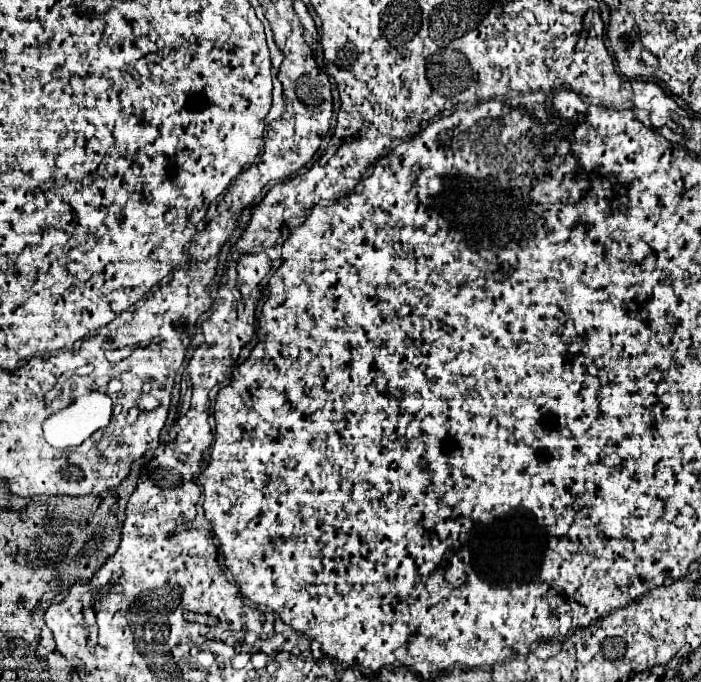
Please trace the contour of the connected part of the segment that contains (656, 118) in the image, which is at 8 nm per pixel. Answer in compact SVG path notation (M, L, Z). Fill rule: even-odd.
M633 81L630 83L634 106L648 112L652 127L660 129L667 125L670 106L678 106L676 102L653 82Z

